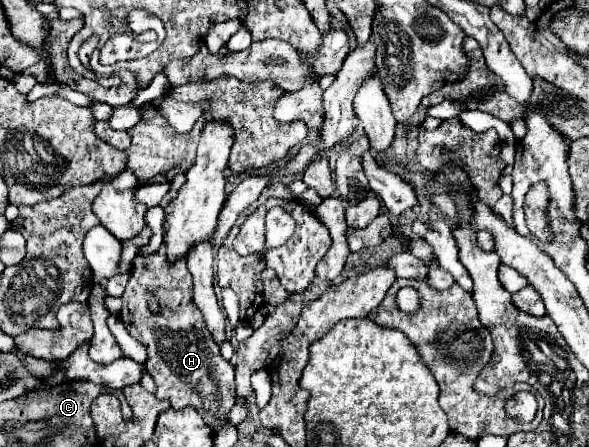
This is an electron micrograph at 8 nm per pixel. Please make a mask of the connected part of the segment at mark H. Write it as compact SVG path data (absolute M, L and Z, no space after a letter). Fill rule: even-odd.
M166 248L154 254L136 254L130 270L130 280L122 294L122 310L118 312L118 318L130 336L134 336L148 350L146 370L156 382L154 396L168 398L176 410L194 406L208 424L224 424L228 410L236 402L234 368L228 360L222 358L202 312L192 302L192 276L184 260L168 264L164 250ZM148 298L158 298L158 314L150 312Z

